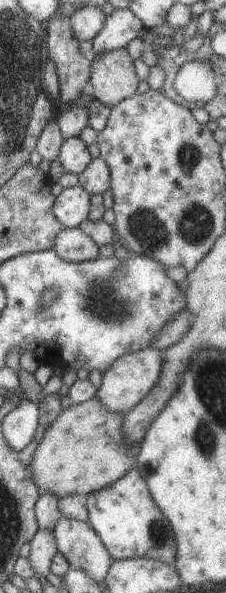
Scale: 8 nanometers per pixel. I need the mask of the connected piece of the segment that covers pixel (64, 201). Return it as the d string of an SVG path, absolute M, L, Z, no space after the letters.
M78 185L63 189L54 198L54 217L66 228L75 228L89 215L90 196Z

